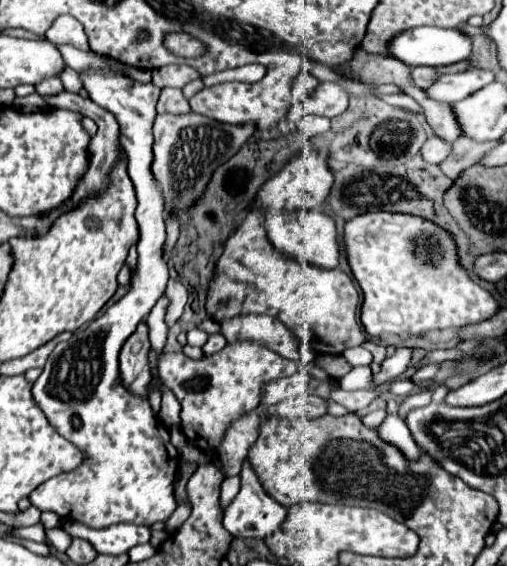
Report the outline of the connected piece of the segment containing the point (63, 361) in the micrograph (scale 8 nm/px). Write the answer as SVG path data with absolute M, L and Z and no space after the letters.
M89 69L87 73L79 73L83 89L87 89L89 99L97 103L99 107L111 111L121 125L121 143L129 157L129 177L133 181L135 193L137 193L137 209L135 219L139 225L141 239L137 243L139 251L139 263L137 263L137 275L131 281L131 289L125 297L121 297L117 303L113 303L105 315L91 321L87 329L79 329L71 335L69 341L59 343L53 353L49 355L45 369L41 377L33 383L33 395L43 413L47 415L49 423L55 427L55 431L65 437L67 441L75 443L81 451L87 453L87 461L79 467L79 471L69 471L51 477L43 485L39 485L31 495L29 501L41 509L41 511L53 511L59 517L67 517L79 523L85 523L87 527L105 528L117 523L135 523L151 527L157 521L167 521L171 513L177 509L175 501L175 469L177 469L177 455L171 447L171 463L167 453L169 443L169 431L163 427L163 423L153 415L147 399L135 399L131 391L119 383L119 361L117 355L127 341L127 337L137 329L141 321L147 319L149 311L157 303L157 299L165 293L165 285L169 279L167 273L167 261L163 257L163 241L165 241L165 219L163 219L163 197L159 195L159 185L155 183L155 177L151 175L151 147L153 147L153 121L155 121L155 105L159 99L159 87L153 83L137 83L125 75L117 75L113 71L105 69Z

